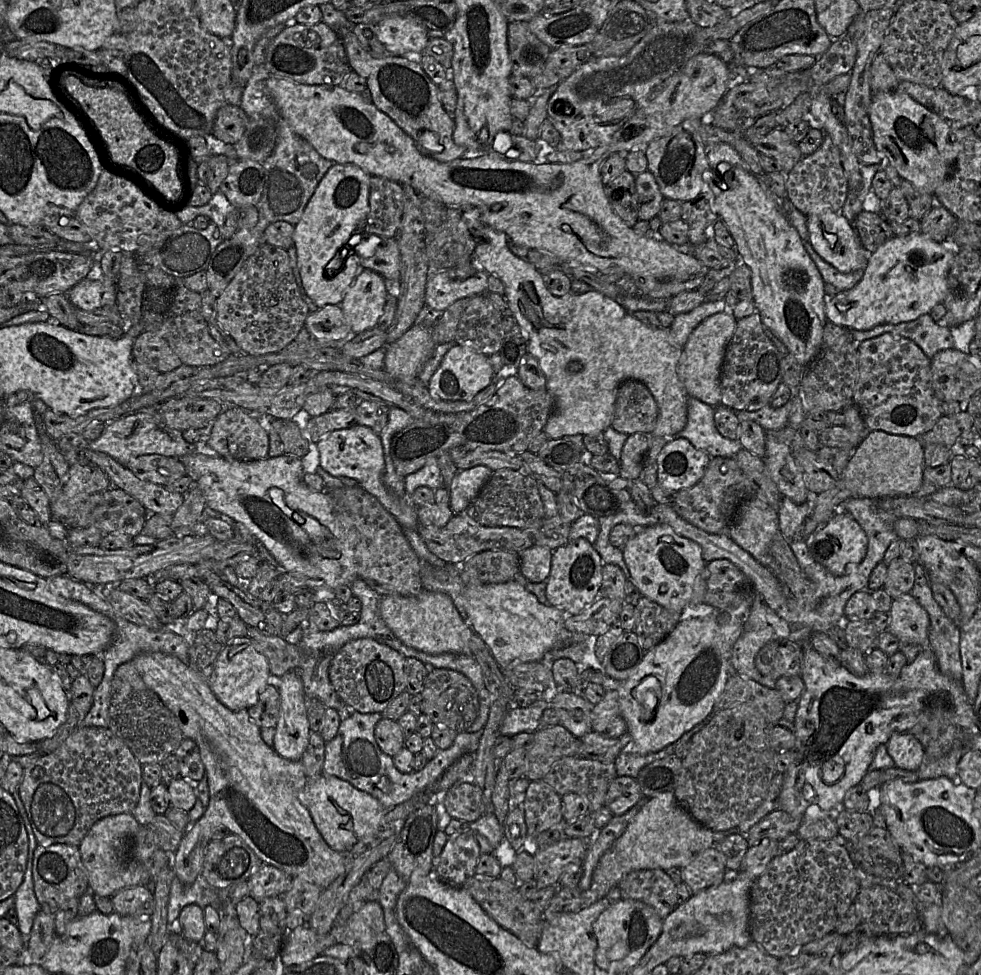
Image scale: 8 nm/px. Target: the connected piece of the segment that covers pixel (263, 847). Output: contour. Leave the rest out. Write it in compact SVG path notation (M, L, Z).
M140 653L133 661L146 686L155 692L176 719L185 738L193 740L200 751L209 786L209 804L202 817L184 831L179 847L173 855L174 875L185 884L200 877L206 847L214 829L225 827L241 838L262 863L277 867L292 877L300 877L321 889L326 889L345 869L344 853L333 850L323 839L313 819L299 800L299 793L307 784L302 760L280 757L261 738L260 728L251 720L248 709L230 710L212 692L209 682L200 673L176 656L161 653Z

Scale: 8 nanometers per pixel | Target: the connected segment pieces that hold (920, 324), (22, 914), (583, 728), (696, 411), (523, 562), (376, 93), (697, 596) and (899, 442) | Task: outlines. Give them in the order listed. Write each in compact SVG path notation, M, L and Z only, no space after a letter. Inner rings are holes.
M929 313L908 322L881 324L869 330L850 331L858 343L885 333L907 338L917 344L929 359L939 351L954 348L950 327L944 323L936 323Z
M15 788L8 789L15 801L18 813L23 821L28 836L28 855L25 874L21 885L13 895L14 908L17 913L17 927L20 933L23 935L27 947L34 918L41 909L34 893L32 876L33 855L38 844L17 790Z
M559 691L552 699L552 708L556 709L560 724L575 737L581 738L592 731L592 705L583 694Z
M688 397L687 423L676 437L687 439L711 458L734 458L742 446L738 440L727 439L718 432L714 425L714 410L712 406Z
M533 546L518 554L521 574L530 582L545 581L550 573L553 551L546 547Z
M352 32L341 33L340 37L351 69L366 80L374 106L409 135L422 154L438 162L450 162L465 155L466 148L453 140L454 119L443 108L438 87L426 75L420 63L392 54L374 58Z
M654 525L639 530L623 547L623 557L632 582L643 597L675 611L704 602L706 562L701 547L677 535L667 525Z
M870 431L854 449L835 487L818 494L814 508L799 528L799 538L806 538L824 525L849 498L884 499L910 496L923 484L924 447L919 438Z

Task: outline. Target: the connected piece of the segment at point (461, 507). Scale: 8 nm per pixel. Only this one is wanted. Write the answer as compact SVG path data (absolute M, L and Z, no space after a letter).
M483 465L457 472L448 488L449 507L454 514L465 512L492 473L490 468Z

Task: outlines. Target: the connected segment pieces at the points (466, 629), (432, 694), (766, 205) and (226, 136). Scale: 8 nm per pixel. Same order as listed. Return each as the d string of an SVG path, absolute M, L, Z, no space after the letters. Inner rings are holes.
M422 589L415 596L385 595L380 601L380 615L393 634L405 645L429 654L470 654L469 642L473 635L470 624L464 622L449 595Z
M434 668L429 672L420 695L422 714L425 714L434 725L445 725L457 733L466 732L479 712L476 688L465 675L451 669Z
M720 143L707 149L709 168L705 183L713 193L713 211L727 226L736 243L736 251L751 271L753 302L762 323L787 347L803 366L808 366L822 349L825 314L824 284L815 263L806 251L797 230L781 212L777 202L761 186L757 177L738 152L729 144Z
M223 105L216 114L212 135L226 144L234 145L243 136L249 116L240 106Z

